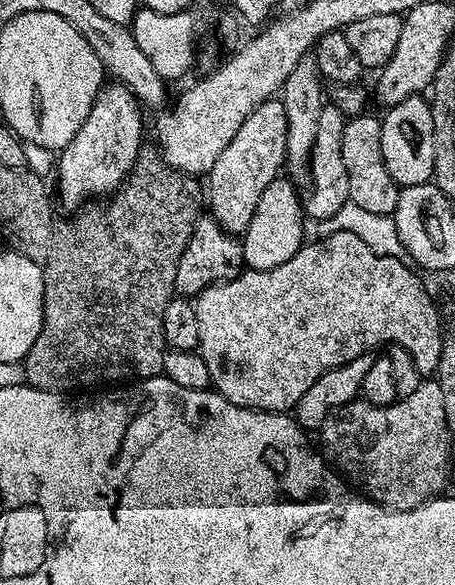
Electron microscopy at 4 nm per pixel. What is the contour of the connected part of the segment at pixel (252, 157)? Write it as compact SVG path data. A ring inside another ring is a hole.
M270 98L251 111L236 131L235 138L215 158L214 166L207 173L207 208L225 231L244 234L247 230L263 190L267 190L272 180L278 179L280 172L277 171L285 168L286 134L287 114L280 99Z

